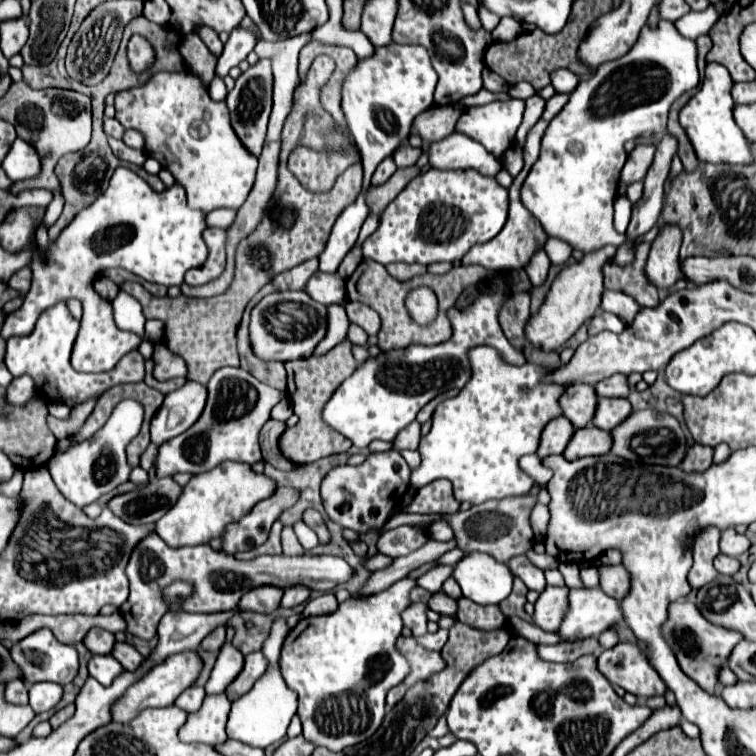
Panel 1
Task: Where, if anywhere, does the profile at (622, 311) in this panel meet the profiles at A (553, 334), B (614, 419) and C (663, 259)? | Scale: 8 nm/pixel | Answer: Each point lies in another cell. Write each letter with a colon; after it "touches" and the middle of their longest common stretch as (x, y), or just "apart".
A: touches (600, 300)
B: apart
C: apart

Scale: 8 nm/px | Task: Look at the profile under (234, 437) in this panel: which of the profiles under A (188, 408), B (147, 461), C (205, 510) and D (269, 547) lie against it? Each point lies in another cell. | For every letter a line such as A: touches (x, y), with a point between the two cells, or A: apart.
A: touches (191, 424)
B: touches (156, 455)
C: touches (221, 463)
D: apart

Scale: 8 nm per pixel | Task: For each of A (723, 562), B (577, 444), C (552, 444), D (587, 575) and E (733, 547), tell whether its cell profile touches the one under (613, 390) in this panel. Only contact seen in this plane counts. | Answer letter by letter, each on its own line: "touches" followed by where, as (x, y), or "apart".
A: apart
B: apart
C: apart
D: apart
E: apart

